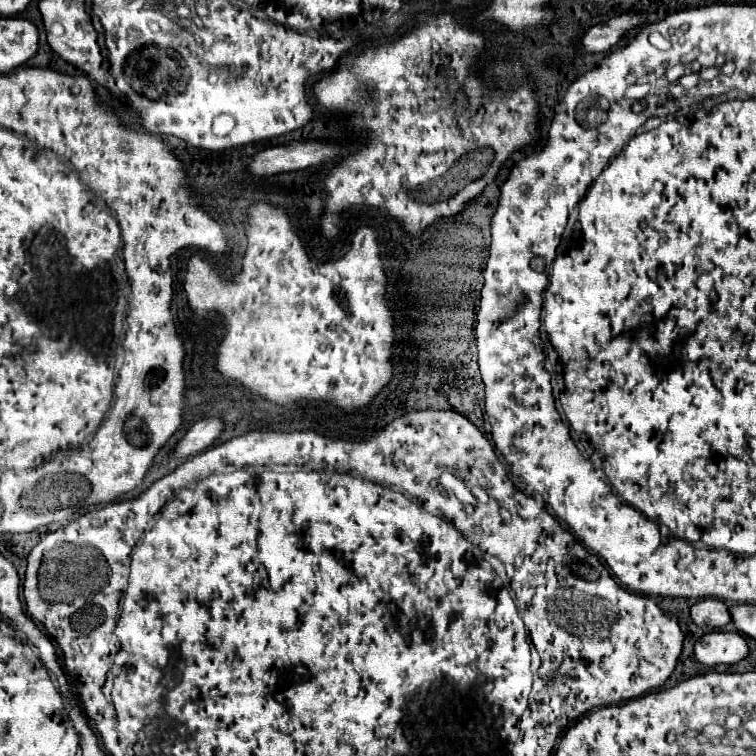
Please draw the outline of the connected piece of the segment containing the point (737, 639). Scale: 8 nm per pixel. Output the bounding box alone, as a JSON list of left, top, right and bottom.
[695,632,749,664]

